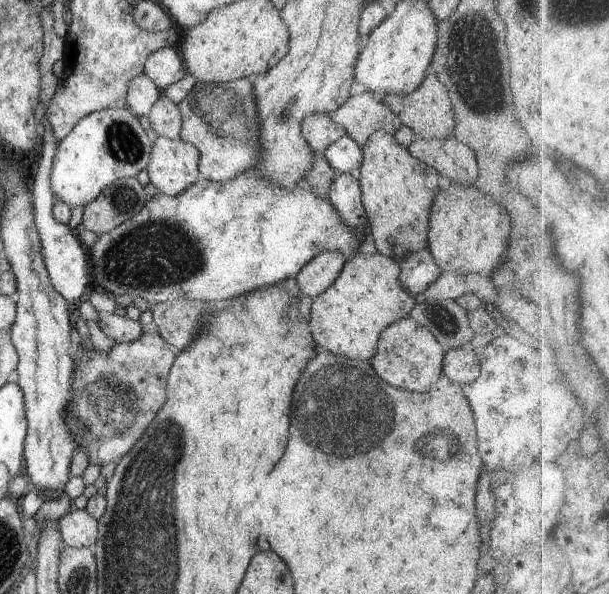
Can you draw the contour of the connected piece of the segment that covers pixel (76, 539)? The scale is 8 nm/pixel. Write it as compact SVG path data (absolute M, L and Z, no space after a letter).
M72 506L70 511L56 520L56 527L66 546L93 549L99 530L99 520L95 520L85 509Z

